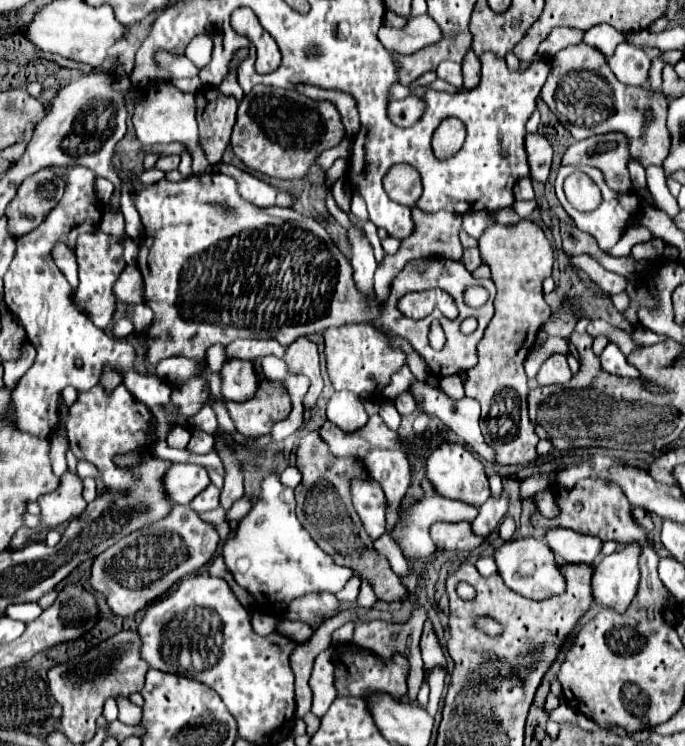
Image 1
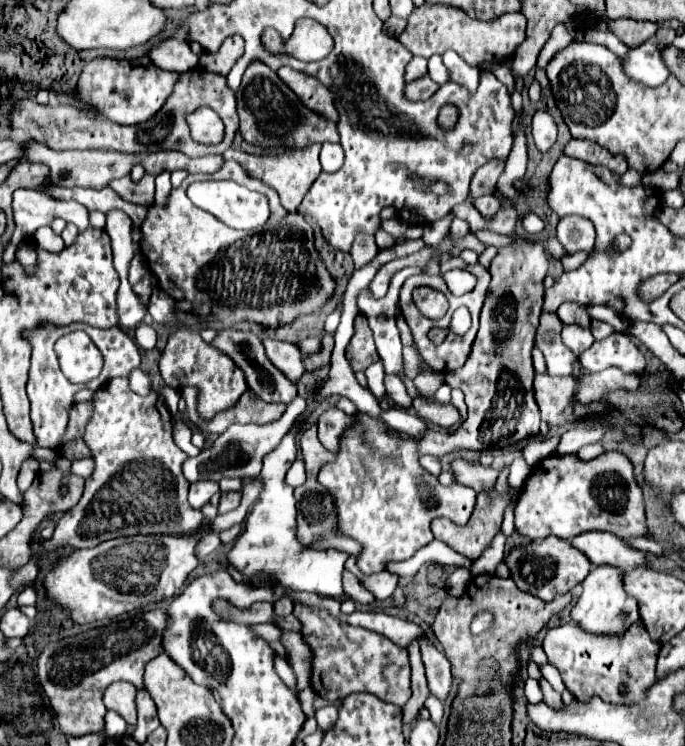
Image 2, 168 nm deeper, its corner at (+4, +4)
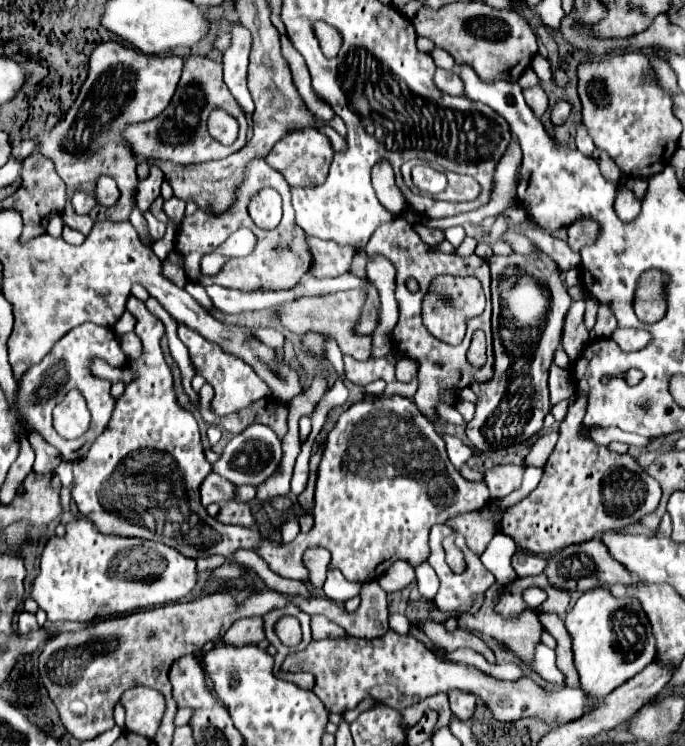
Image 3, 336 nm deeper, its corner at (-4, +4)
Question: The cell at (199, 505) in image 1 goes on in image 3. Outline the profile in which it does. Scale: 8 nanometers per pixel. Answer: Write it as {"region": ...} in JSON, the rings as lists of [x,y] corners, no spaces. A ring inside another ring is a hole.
{"region":[[[209,474],[205,478],[205,482],[201,484],[201,504],[209,506],[213,502],[225,502],[233,498],[233,490],[235,486],[231,482],[227,482],[225,478],[221,478],[219,474]]]}

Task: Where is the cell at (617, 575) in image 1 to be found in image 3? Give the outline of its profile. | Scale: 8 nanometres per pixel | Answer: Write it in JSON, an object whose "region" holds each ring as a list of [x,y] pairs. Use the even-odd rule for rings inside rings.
{"region":[[[607,586],[587,590],[565,618],[565,628],[573,638],[575,666],[585,690],[593,700],[603,700],[621,682],[657,660],[655,638],[637,598],[615,598]]]}

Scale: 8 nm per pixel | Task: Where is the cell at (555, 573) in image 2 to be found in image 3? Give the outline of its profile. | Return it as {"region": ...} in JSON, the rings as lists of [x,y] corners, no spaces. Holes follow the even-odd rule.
{"region":[[[593,538],[589,542],[581,542],[581,544],[573,544],[573,546],[567,546],[563,548],[561,552],[555,552],[549,556],[547,560],[547,568],[543,570],[543,574],[547,576],[549,584],[557,590],[567,590],[567,592],[573,592],[573,590],[589,590],[593,586],[601,586],[601,584],[615,584],[615,582],[631,582],[633,576],[609,554],[609,550],[603,546],[601,540]]]}

